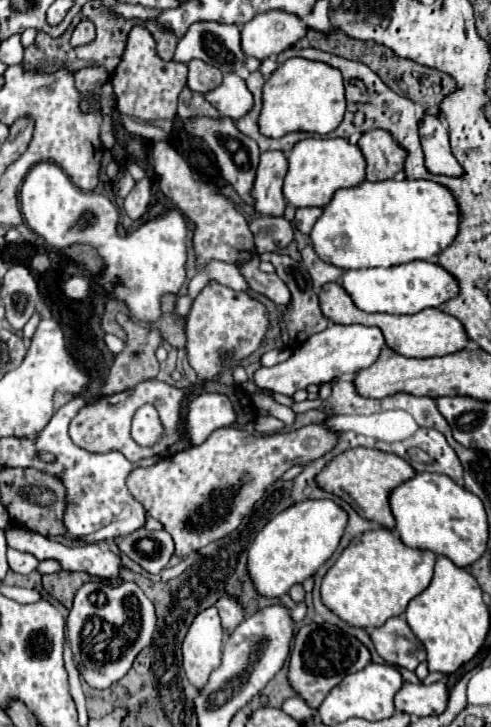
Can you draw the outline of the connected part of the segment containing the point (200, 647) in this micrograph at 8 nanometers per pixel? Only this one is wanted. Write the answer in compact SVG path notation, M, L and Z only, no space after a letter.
M215 606L199 612L183 640L183 668L195 688L203 688L221 662L223 630Z

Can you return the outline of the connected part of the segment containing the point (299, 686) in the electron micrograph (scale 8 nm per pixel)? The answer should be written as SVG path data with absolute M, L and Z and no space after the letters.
M307 624L295 636L295 646L289 658L289 682L311 708L319 708L333 686L337 686L347 674L363 670L369 662L369 650L355 636L333 624Z

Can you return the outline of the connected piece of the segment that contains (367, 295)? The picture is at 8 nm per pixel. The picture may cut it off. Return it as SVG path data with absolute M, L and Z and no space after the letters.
M413 260L391 268L359 268L343 274L343 288L351 296L357 308L365 312L387 312L387 314L417 314L425 308L441 308L443 302L459 294L455 278L443 270L443 266L427 260Z

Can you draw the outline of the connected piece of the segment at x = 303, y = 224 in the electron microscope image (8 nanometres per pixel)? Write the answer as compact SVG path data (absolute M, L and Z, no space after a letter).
M297 208L297 212L295 212L295 226L297 226L297 230L301 230L303 234L309 234L313 224L317 222L319 214L323 214L321 208Z

